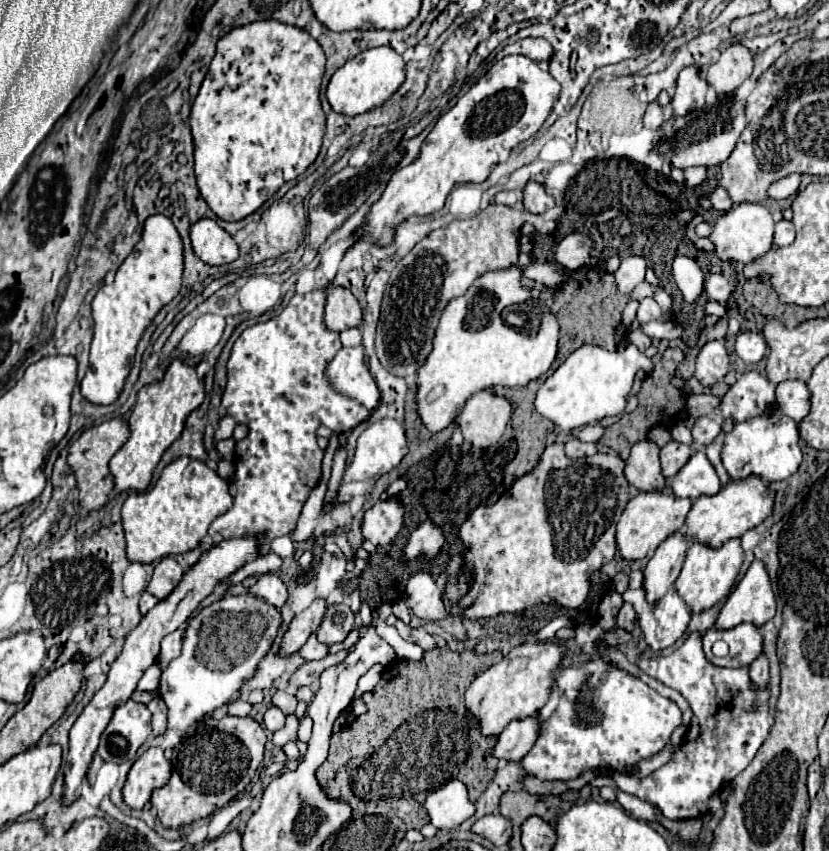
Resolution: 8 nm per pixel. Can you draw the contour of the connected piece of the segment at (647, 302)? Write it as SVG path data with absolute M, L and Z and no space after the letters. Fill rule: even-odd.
M644 298L640 300L640 306L638 306L638 320L640 322L650 322L650 320L660 320L662 312L660 312L660 306L656 304L654 298Z

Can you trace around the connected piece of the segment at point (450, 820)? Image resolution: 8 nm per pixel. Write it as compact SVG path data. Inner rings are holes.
M452 780L434 790L424 806L436 828L456 828L476 812L476 806L468 800L466 786L460 780Z

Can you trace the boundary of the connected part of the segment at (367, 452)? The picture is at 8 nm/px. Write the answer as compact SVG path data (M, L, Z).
M382 418L382 420L374 422L374 424L370 424L360 434L360 438L356 442L356 454L354 454L352 464L344 472L344 478L342 478L336 502L348 502L352 496L366 494L368 490L372 490L374 482L382 474L394 470L400 464L400 460L406 456L406 452L408 452L408 446L406 446L406 436L404 436L404 426L398 420Z

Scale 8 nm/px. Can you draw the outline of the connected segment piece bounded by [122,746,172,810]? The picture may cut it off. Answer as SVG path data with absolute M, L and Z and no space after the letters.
M158 746L148 748L130 768L124 784L124 802L130 808L144 808L152 796L154 788L164 786L170 780L172 764L166 760L164 750Z

